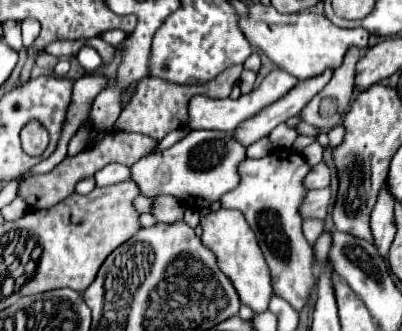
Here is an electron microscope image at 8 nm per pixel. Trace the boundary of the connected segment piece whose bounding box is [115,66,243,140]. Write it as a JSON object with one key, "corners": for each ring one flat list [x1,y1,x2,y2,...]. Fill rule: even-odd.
{"corners":[[233,66,225,72,221,72,211,82,185,84,185,86,177,86,177,84,165,82,161,78,145,76,135,86,135,92,133,92,131,100,123,106,123,110,119,114,119,120,115,122,115,128,125,130,125,132,141,132,141,134,151,136,153,140,163,140,169,132,187,126,187,122,189,122,189,98,193,98,197,94,209,96,209,98,227,98,231,94,231,88,239,82,241,72,243,72,243,66]]}

